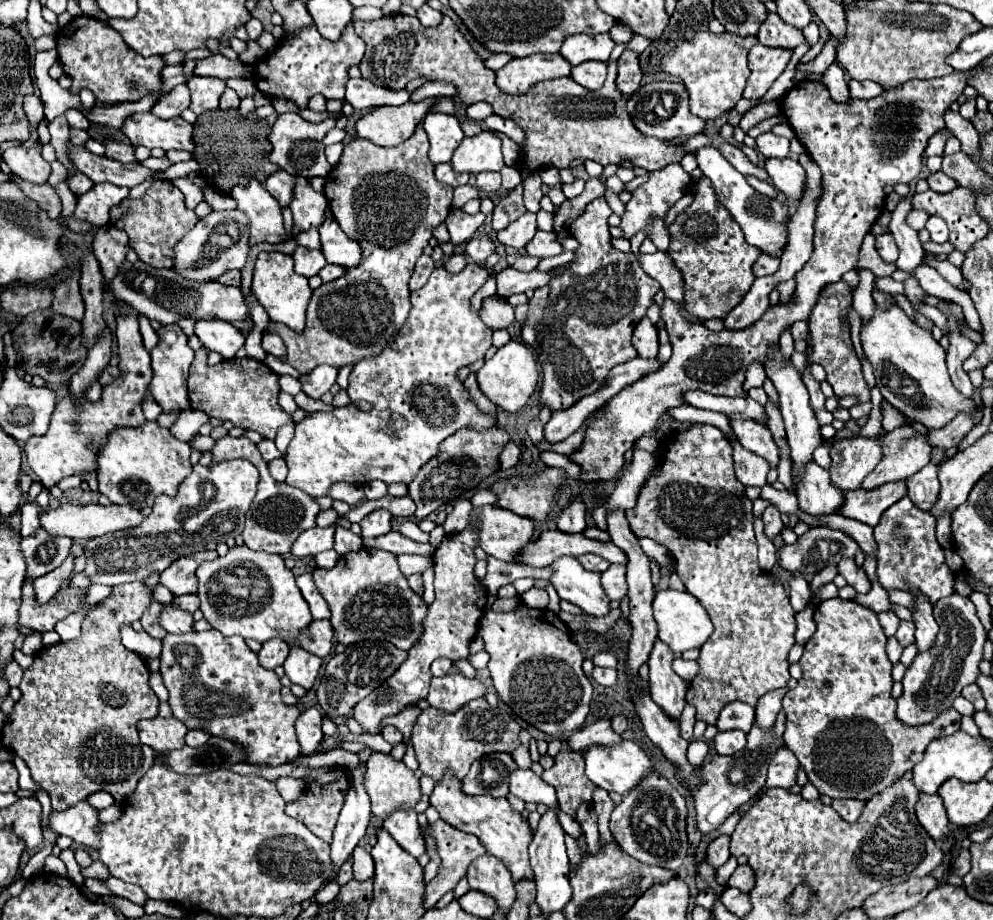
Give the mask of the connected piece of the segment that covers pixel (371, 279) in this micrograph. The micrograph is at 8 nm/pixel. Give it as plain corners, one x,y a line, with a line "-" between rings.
422,126
416,128
416,132
406,142
394,148
380,148
364,138
356,138
342,150
340,162
328,172
324,180
324,196
332,216
340,224
342,232
360,244
362,260
358,266
344,272
342,278
348,286
336,286
332,280
314,290
302,334
296,334
282,324
270,322
270,330
276,330
286,346
286,362
302,374
310,372
318,364
328,364
334,368
356,364
360,358
376,356
380,350
384,350
384,346
392,344
396,332
406,322
410,312
408,280
416,258
420,258
422,250
428,246
432,230
446,220
452,208
452,186
434,178
434,164
428,158
428,136

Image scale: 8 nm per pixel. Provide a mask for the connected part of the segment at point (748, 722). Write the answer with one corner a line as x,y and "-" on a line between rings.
744,702
728,704
716,722
718,730
744,730
748,732
754,724
754,708

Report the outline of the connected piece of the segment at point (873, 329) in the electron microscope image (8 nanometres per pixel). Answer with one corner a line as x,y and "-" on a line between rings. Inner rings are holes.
892,306
882,312
876,308
874,318
862,326
860,332
862,348
866,358
874,366
876,386
880,388
886,402
900,410
910,422
920,422
928,430
944,428
956,414
972,414
976,402
958,392
946,370
946,350
932,338
932,332
912,322
900,306
-
892,376
902,376
896,390
888,386

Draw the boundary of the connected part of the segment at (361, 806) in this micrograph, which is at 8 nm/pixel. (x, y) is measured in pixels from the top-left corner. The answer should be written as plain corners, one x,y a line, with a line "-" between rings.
364,766
348,768
350,788
346,794
346,804
340,812
334,840
330,844
330,860
334,874
350,858
354,846
364,838
370,820
370,796
364,788

